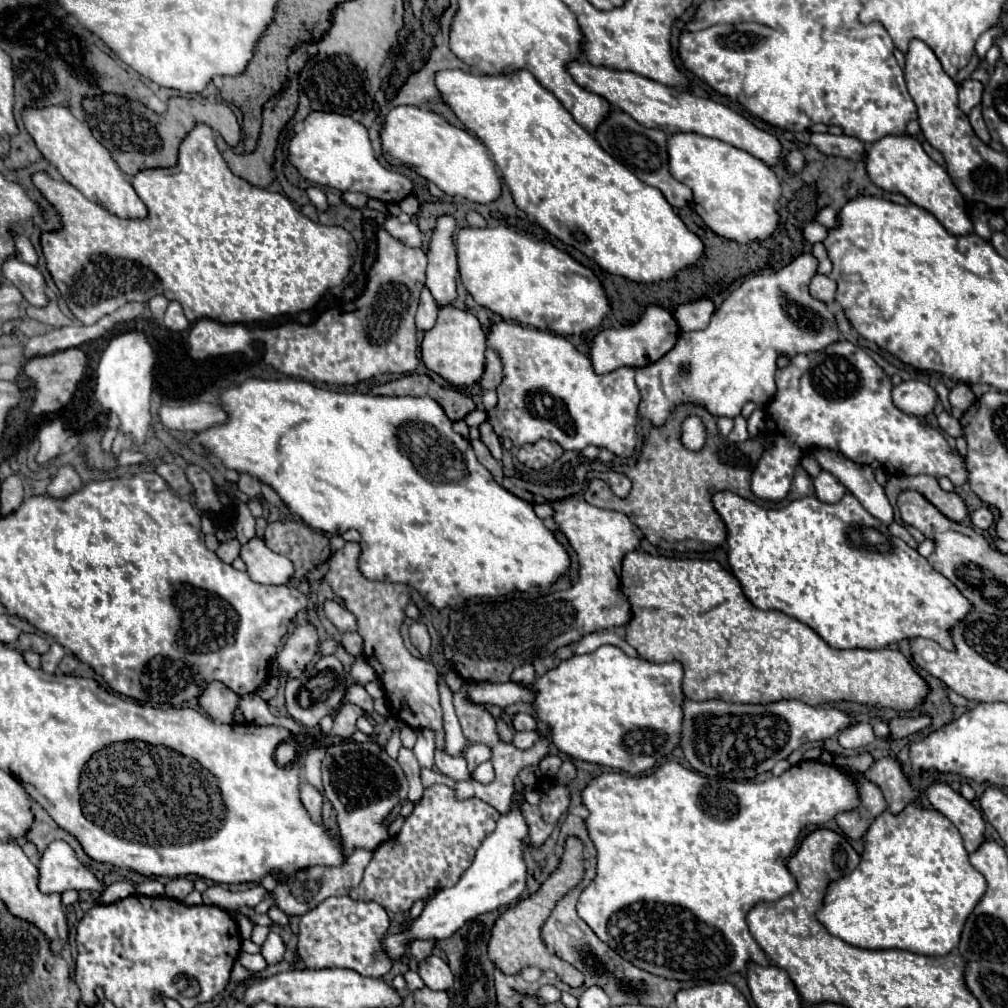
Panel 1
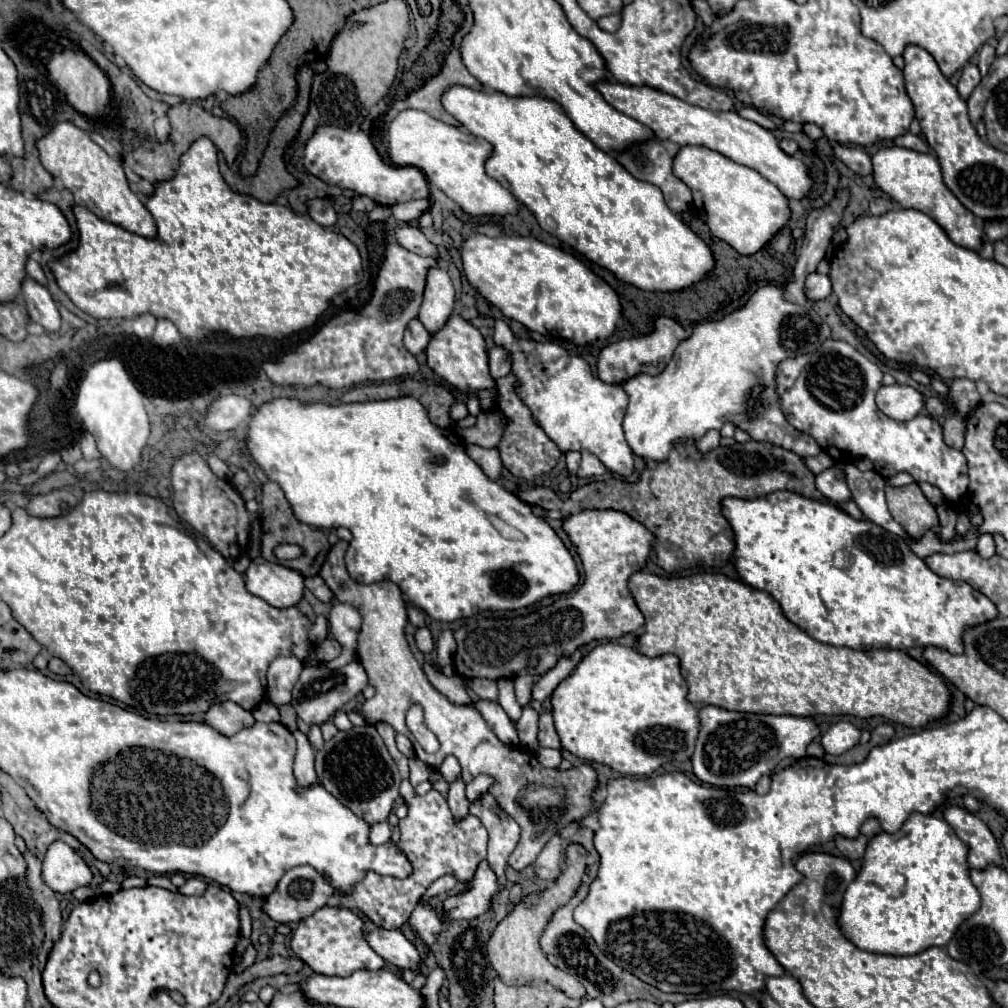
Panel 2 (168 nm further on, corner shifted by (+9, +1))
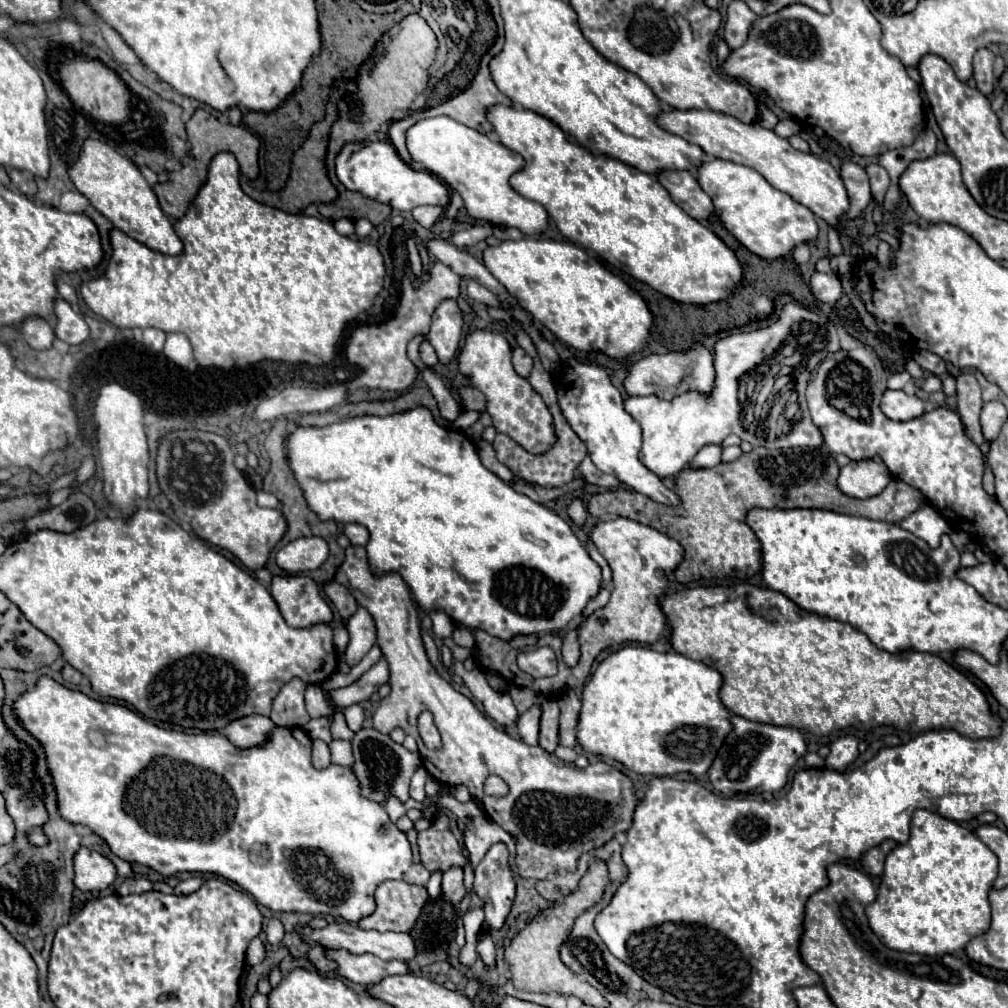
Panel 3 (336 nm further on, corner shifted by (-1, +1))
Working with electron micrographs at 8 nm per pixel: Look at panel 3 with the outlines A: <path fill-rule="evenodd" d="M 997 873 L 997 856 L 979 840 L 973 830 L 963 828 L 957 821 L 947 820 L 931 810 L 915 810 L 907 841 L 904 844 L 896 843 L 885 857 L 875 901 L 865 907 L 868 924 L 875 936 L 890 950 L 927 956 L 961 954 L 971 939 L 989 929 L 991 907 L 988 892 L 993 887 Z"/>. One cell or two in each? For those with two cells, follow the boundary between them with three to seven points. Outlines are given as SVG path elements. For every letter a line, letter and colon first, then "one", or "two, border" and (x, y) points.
A: one

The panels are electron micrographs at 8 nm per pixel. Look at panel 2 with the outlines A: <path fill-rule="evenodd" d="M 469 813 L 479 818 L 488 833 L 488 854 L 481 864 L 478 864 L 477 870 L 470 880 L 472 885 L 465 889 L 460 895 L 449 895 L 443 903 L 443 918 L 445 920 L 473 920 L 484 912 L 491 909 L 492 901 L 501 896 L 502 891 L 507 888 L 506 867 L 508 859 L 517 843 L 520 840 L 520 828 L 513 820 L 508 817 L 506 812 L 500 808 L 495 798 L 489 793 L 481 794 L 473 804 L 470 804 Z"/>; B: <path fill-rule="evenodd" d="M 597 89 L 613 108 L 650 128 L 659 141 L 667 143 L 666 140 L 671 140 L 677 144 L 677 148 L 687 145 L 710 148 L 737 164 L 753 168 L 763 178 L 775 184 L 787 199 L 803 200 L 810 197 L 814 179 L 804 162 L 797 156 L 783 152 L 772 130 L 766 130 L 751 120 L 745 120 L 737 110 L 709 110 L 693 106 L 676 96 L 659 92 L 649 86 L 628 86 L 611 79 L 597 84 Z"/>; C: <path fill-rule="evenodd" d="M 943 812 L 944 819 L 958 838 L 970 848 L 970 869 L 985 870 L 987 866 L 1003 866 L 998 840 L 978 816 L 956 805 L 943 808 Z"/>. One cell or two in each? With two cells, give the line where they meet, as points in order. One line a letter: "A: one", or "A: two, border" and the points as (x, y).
A: two, border (486, 859), (488, 867), (494, 874), (501, 891)
B: one
C: one

